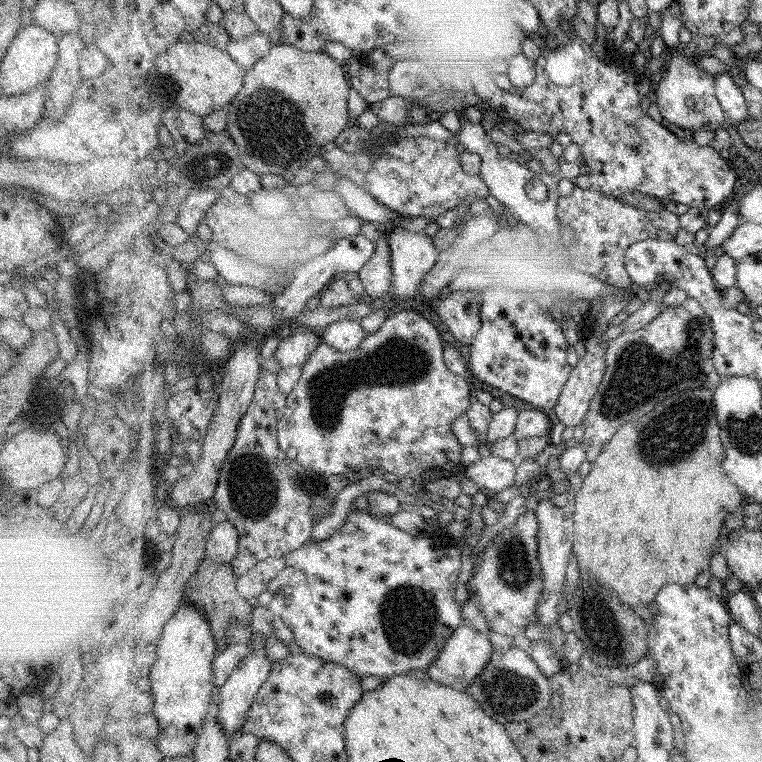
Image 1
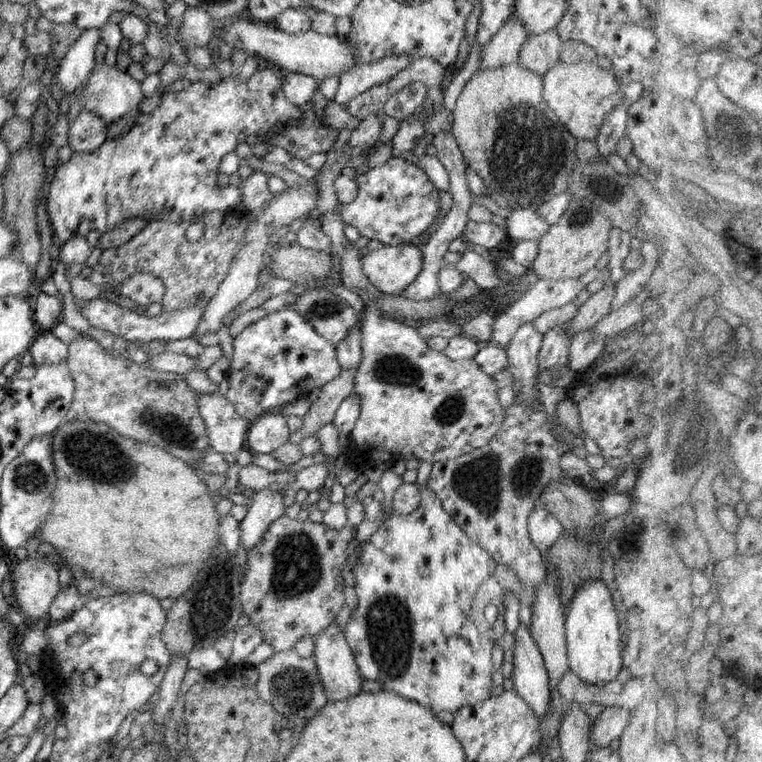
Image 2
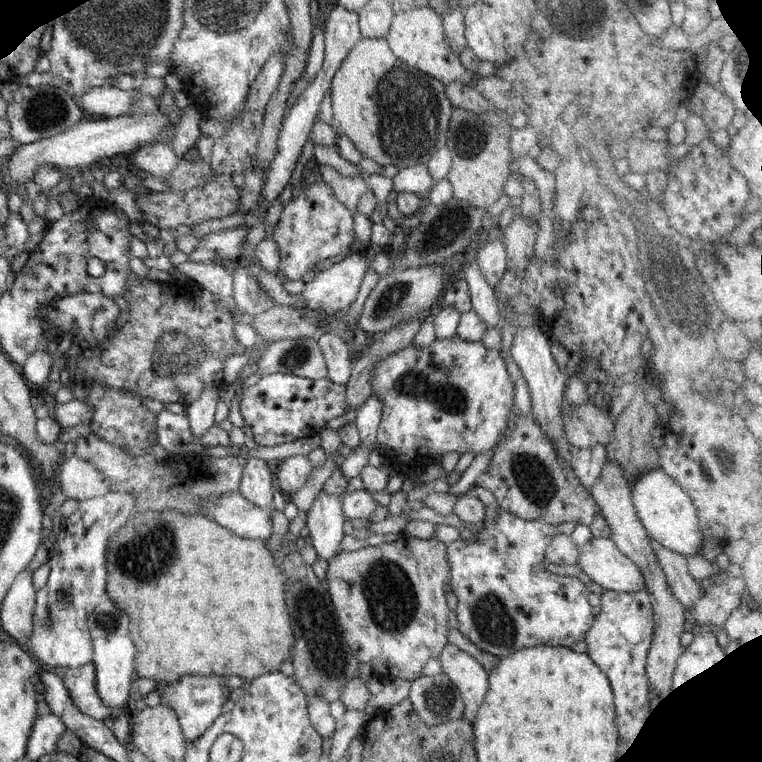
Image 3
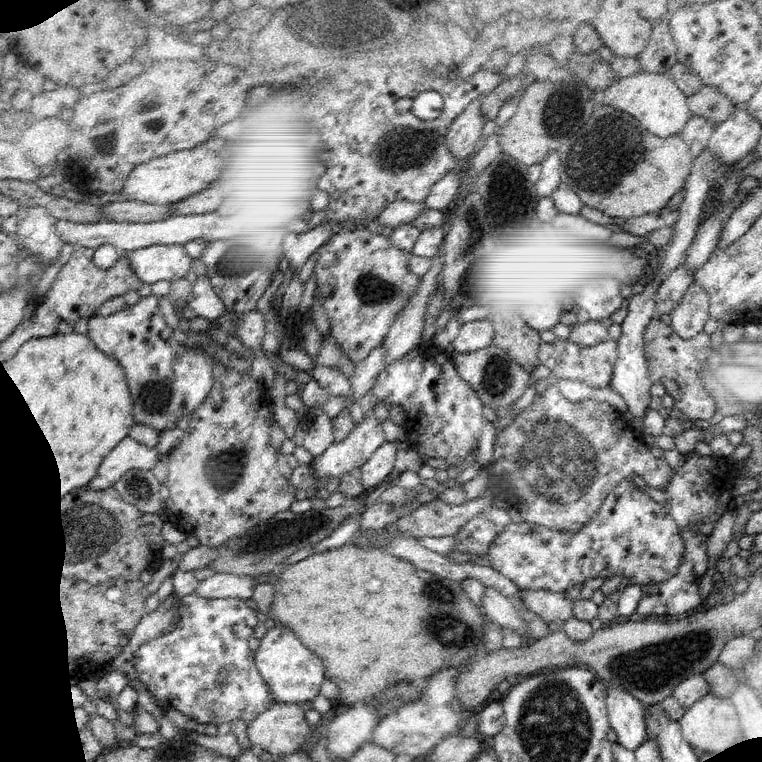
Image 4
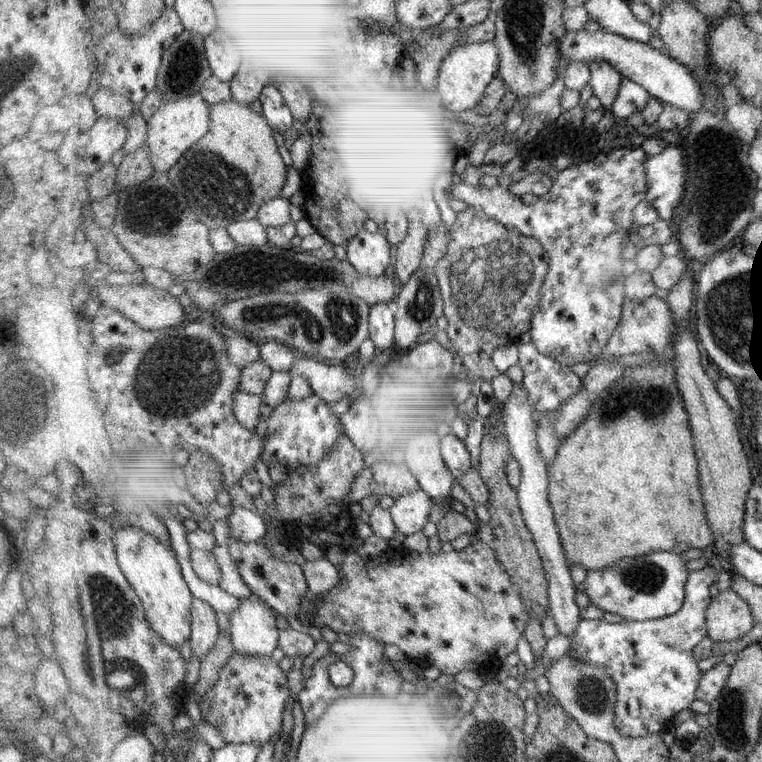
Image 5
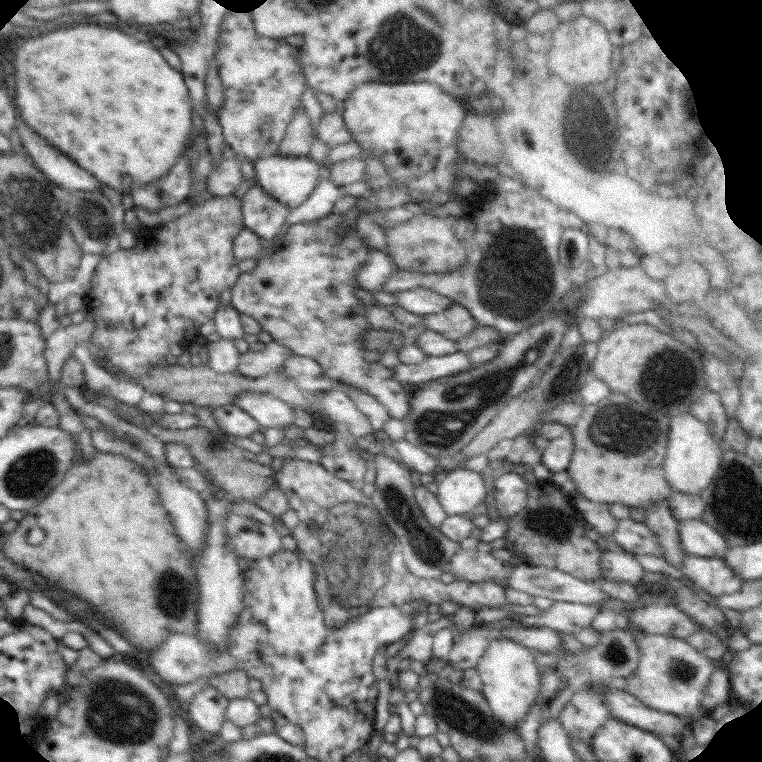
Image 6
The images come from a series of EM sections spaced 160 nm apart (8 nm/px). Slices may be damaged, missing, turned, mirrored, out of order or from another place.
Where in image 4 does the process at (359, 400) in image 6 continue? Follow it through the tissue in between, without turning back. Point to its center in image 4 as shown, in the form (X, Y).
(366, 371)

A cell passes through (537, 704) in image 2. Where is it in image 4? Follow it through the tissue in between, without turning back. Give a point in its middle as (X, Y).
(156, 263)

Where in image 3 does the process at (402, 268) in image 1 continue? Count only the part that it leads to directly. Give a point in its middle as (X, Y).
(335, 289)

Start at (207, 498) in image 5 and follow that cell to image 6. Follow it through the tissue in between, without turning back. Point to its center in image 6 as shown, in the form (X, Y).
(422, 242)

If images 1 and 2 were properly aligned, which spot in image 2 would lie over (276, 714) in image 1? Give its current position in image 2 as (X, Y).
(520, 743)

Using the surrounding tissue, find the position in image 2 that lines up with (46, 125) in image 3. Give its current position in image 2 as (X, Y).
(214, 4)

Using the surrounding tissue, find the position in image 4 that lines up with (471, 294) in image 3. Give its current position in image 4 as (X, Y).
(437, 209)

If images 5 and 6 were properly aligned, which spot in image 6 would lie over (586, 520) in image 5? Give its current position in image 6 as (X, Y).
(106, 475)

